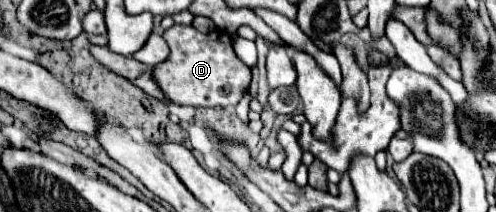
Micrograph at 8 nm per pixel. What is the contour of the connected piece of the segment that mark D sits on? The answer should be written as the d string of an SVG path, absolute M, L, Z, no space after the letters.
M174 25L166 29L164 39L170 45L170 57L162 65L154 67L154 79L158 81L158 85L162 85L162 91L172 103L190 107L234 107L240 101L246 87L250 85L250 69L236 57L232 49L232 37L228 33L224 33L222 29L200 33L192 25Z

